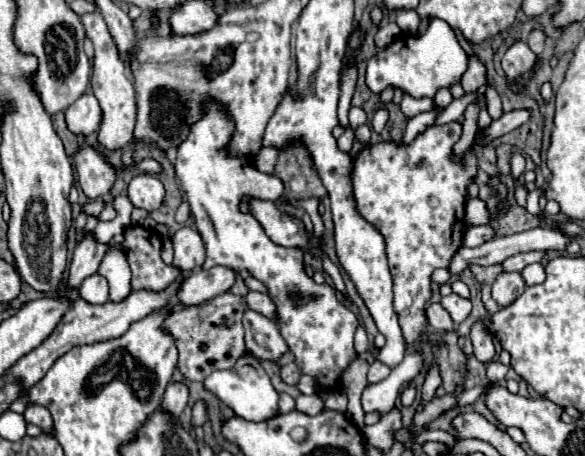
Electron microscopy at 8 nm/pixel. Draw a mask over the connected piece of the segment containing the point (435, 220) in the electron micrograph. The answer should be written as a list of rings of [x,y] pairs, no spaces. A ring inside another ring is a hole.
[[[452,122],[452,124],[444,124],[444,126],[428,126],[410,144],[394,142],[394,140],[368,144],[352,160],[350,174],[352,174],[352,196],[356,202],[356,210],[364,220],[368,220],[372,226],[376,226],[386,240],[386,254],[390,258],[390,274],[394,280],[394,312],[398,314],[400,328],[402,328],[404,340],[406,340],[404,362],[398,364],[396,368],[392,368],[388,378],[376,382],[376,384],[368,384],[364,388],[364,392],[362,392],[364,412],[378,410],[380,414],[384,414],[384,412],[388,412],[388,408],[394,408],[402,386],[410,384],[424,368],[424,354],[422,354],[418,342],[424,336],[426,326],[428,326],[426,304],[432,298],[430,276],[436,268],[448,266],[452,262],[452,256],[462,246],[462,238],[464,238],[464,230],[466,230],[464,208],[466,208],[466,198],[468,198],[468,186],[476,180],[476,172],[478,172],[474,152],[470,152],[466,158],[456,158],[456,154],[452,152],[452,148],[460,140],[460,136],[462,136],[460,122]]]

